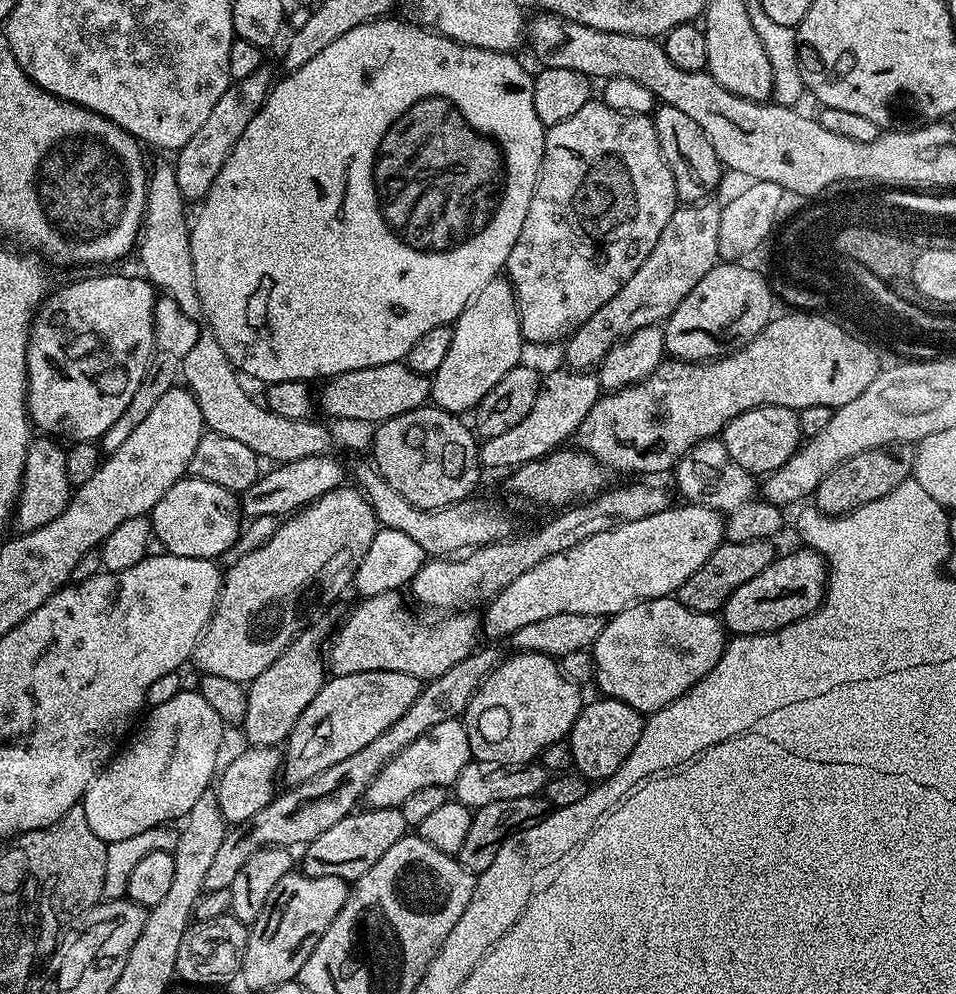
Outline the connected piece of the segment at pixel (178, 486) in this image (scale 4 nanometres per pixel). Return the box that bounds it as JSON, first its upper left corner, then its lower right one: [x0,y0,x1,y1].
[150,475,242,560]

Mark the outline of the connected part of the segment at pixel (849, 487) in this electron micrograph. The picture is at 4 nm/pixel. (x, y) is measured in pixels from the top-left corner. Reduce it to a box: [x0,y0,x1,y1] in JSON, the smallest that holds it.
[814,444,916,516]

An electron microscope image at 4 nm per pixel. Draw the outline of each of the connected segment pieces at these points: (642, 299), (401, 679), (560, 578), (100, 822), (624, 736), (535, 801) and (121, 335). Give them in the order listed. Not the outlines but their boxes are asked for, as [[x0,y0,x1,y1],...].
[[565,202,721,370],[282,674,419,786],[482,502,726,642],[82,690,226,845],[568,698,645,782],[458,794,556,874],[24,276,158,442]]

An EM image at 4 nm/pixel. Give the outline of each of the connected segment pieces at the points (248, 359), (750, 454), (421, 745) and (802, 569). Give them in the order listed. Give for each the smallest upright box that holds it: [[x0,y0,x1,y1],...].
[[190,19,546,386],[722,404,801,474],[363,719,471,808],[722,546,828,637]]

